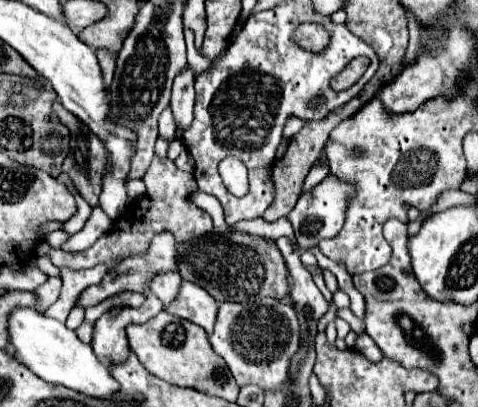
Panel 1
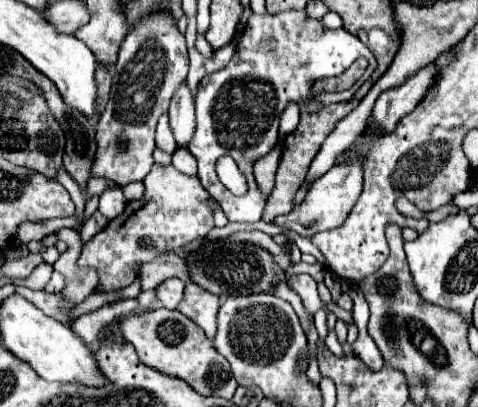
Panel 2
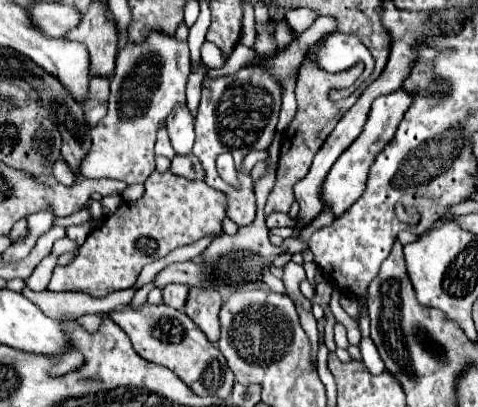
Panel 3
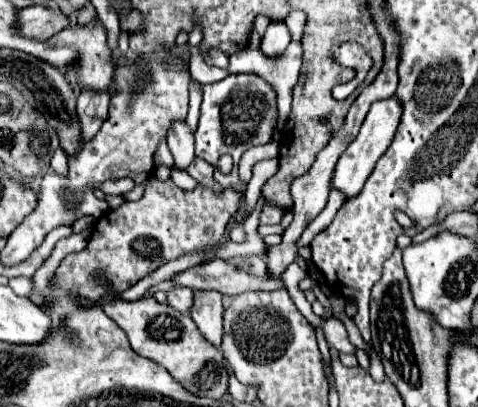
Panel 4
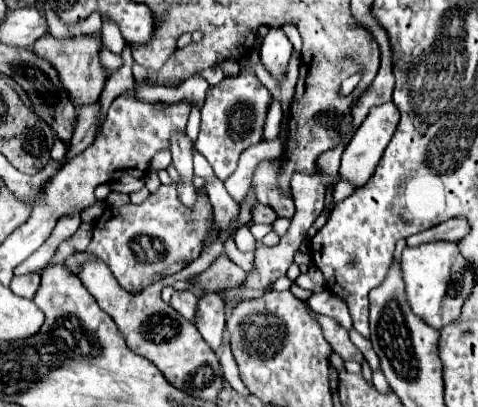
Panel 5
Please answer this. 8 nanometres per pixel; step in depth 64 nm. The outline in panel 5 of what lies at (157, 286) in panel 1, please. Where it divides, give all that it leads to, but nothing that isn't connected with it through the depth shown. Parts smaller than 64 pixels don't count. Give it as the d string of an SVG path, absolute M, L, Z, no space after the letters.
M180 290L180 292L174 292L172 294L172 300L170 300L170 306L182 314L184 318L192 320L194 318L194 312L196 312L196 304L198 304L198 298L192 290Z

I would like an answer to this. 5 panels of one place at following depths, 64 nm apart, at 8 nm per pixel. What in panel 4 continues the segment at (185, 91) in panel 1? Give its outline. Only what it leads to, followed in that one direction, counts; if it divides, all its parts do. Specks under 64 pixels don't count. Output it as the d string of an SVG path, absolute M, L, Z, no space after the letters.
M176 120L176 124L172 124L172 128L168 130L166 138L176 166L180 166L182 170L188 168L188 164L194 160L194 134L188 128L186 120Z

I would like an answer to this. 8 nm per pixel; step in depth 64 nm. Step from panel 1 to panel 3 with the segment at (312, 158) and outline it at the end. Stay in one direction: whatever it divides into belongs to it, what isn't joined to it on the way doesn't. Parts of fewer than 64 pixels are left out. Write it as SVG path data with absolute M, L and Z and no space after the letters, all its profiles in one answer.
M304 64L298 76L298 86L296 86L296 100L298 100L298 114L290 128L286 130L282 138L282 148L280 148L280 160L278 160L278 174L276 174L276 184L268 196L264 212L265 216L273 212L288 213L292 202L294 202L294 184L302 180L308 174L308 168L312 164L314 154L320 150L328 134L334 130L338 120L352 108L356 102L356 96L350 96L340 102L332 102L328 98L328 92L332 90L332 74L320 70L316 64Z

